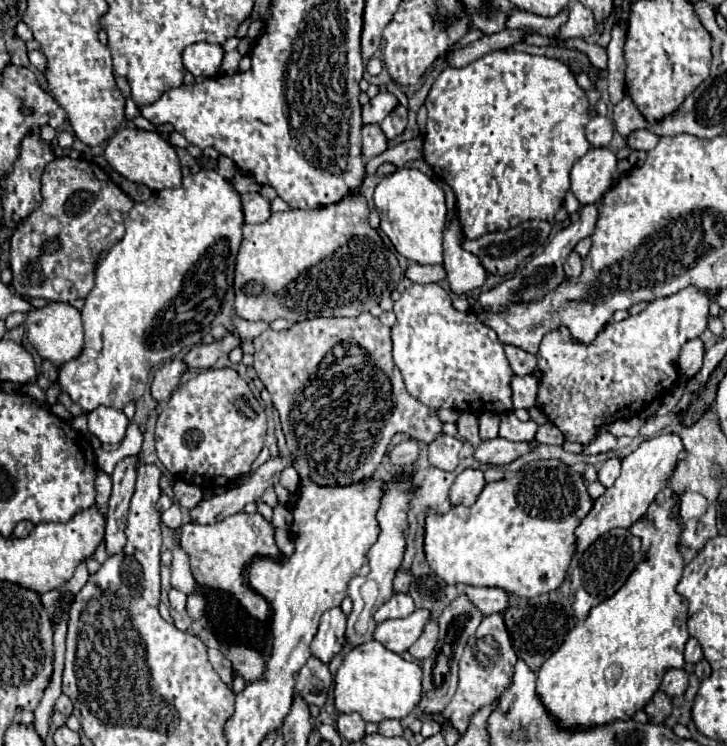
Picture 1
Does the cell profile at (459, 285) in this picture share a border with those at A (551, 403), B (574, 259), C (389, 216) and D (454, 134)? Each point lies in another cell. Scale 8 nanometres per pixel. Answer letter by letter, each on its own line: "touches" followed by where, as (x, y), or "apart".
A: apart
B: apart
C: touches (442, 240)
D: touches (460, 224)

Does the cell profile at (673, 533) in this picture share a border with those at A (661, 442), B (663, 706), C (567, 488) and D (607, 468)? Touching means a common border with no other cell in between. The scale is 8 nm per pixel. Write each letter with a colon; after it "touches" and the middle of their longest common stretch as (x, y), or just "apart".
A: touches (634, 522)
B: touches (650, 698)
C: apart
D: apart

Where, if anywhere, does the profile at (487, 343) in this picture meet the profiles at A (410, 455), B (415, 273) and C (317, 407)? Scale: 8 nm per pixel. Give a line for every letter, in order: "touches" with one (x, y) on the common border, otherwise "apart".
A: apart
B: touches (426, 283)
C: touches (402, 376)

